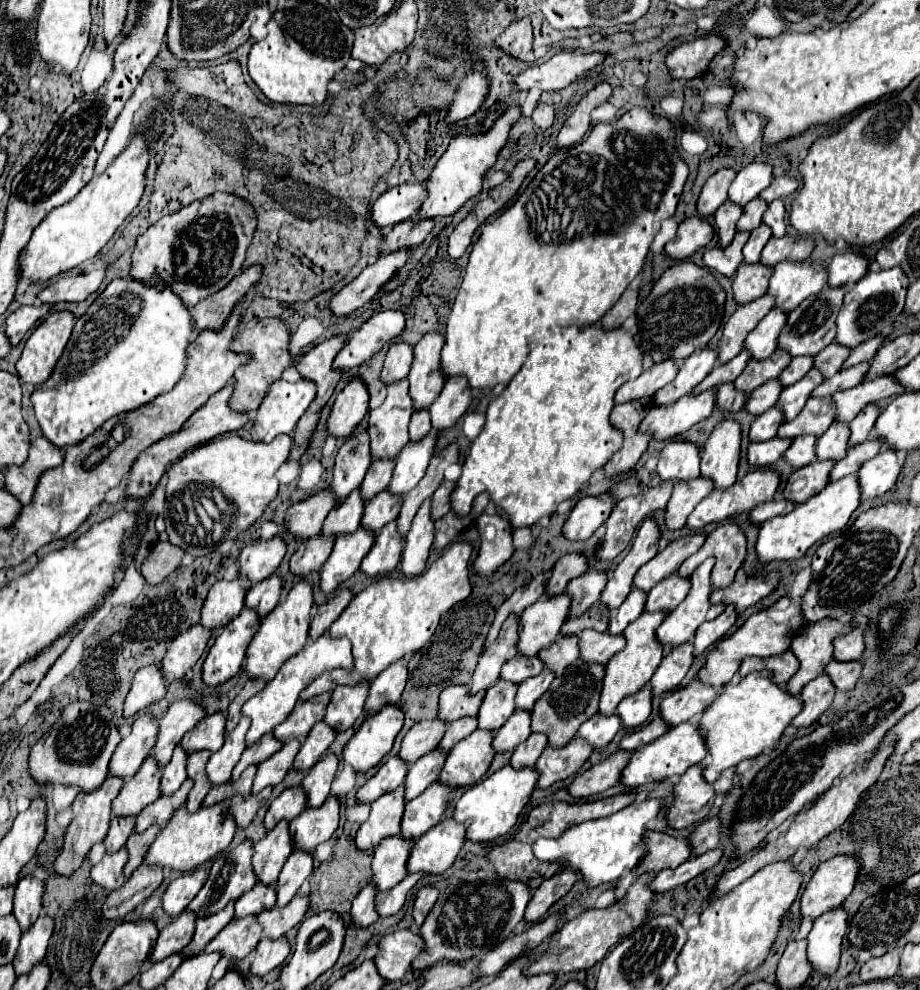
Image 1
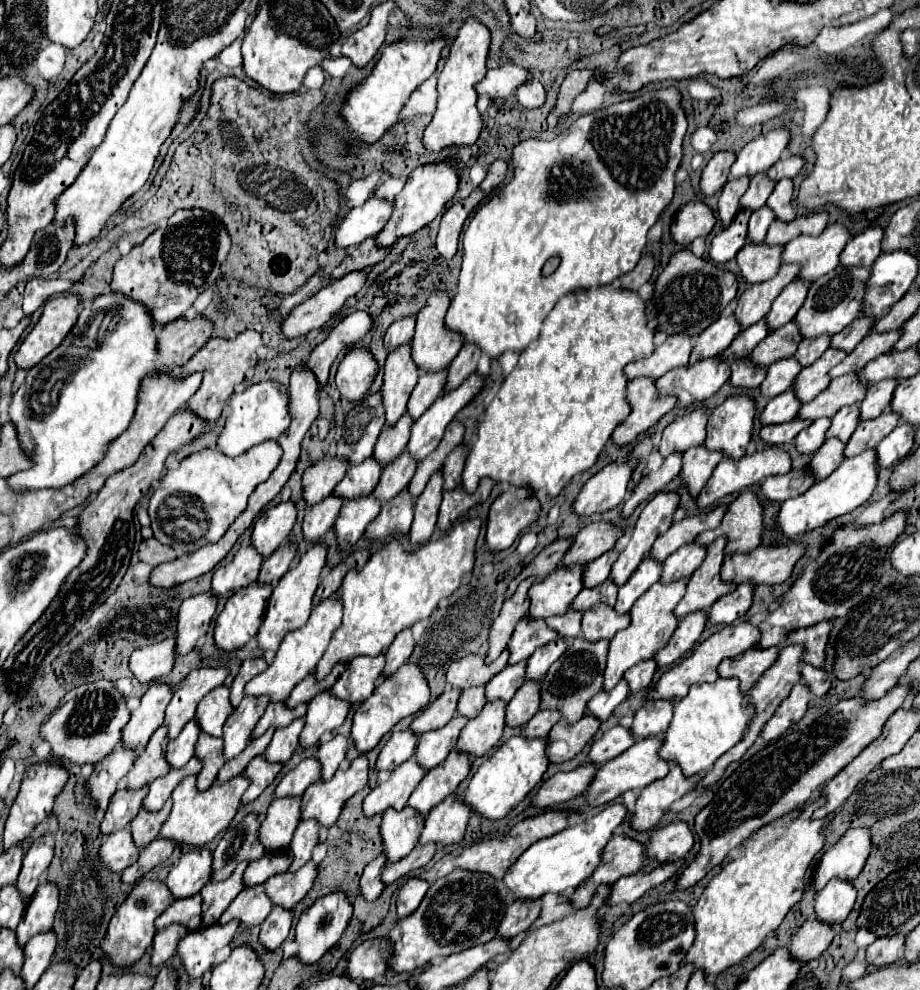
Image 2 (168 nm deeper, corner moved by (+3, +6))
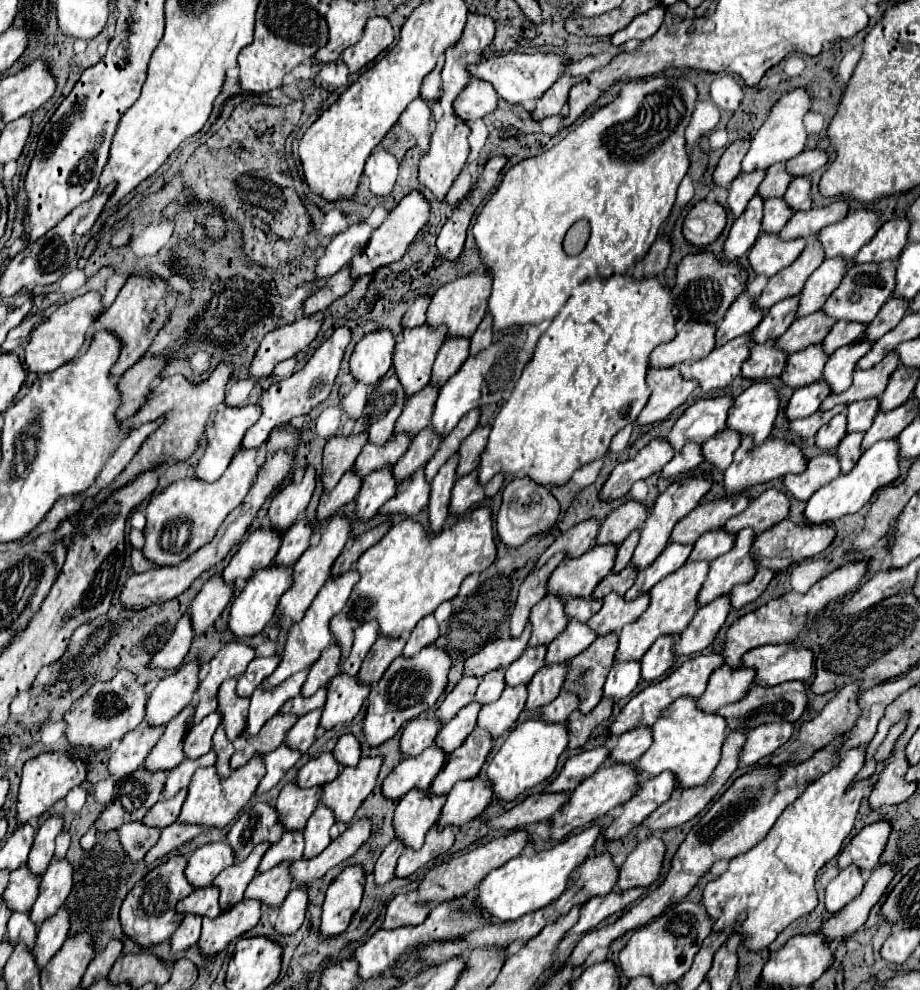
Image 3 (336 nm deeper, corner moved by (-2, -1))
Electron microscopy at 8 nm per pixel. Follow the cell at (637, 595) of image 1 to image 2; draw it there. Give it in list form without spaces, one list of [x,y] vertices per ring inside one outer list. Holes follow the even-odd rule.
[[[644,557],[642,563],[638,565],[638,569],[632,573],[632,577],[620,585],[618,589],[618,601],[616,601],[616,611],[618,613],[628,613],[630,607],[634,605],[634,601],[652,585],[660,579],[662,575],[662,563],[652,559],[652,557]]]

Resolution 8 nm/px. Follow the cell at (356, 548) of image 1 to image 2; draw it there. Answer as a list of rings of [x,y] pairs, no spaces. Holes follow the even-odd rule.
[[[374,493],[356,497],[356,499],[346,499],[340,515],[336,519],[336,535],[340,547],[352,547],[356,541],[362,537],[366,525],[376,517],[380,511],[380,499],[374,497]]]

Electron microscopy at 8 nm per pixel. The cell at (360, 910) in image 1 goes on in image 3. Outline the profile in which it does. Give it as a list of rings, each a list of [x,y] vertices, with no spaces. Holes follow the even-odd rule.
[[[395,838],[379,856],[377,864],[375,864],[375,870],[373,870],[373,876],[375,876],[375,884],[377,886],[383,886],[387,884],[393,876],[395,876],[395,866],[397,866],[397,860],[401,856],[401,852],[405,850],[403,842],[399,838]]]

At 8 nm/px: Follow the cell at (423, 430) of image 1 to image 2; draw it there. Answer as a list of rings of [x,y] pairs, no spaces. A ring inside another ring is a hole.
[[[448,369],[420,373],[418,383],[408,401],[408,413],[414,419],[418,419],[432,405],[432,401],[436,401],[436,397],[442,393],[442,389],[446,385],[446,375],[448,375]]]

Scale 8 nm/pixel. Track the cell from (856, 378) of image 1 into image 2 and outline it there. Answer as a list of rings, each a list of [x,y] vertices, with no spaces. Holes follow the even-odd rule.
[[[900,329],[894,331],[886,331],[886,333],[870,333],[866,339],[860,341],[860,345],[848,353],[848,357],[836,365],[832,369],[832,377],[840,377],[840,375],[848,375],[848,373],[858,373],[868,361],[876,359],[878,355],[890,351],[894,347],[894,343],[900,337]]]

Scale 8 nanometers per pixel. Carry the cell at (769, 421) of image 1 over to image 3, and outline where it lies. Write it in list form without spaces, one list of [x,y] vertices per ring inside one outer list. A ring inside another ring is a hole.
[[[823,380],[795,390],[795,394],[791,396],[785,408],[787,420],[799,420],[815,414],[819,410],[819,404],[827,398],[827,394],[829,394],[829,386]]]

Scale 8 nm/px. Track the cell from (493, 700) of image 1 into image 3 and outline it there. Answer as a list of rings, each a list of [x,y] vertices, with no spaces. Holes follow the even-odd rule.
[[[537,646],[537,648],[527,648],[519,660],[515,660],[507,672],[505,672],[505,684],[515,688],[519,684],[529,684],[531,678],[539,668],[543,668],[543,658],[545,658],[547,646]]]

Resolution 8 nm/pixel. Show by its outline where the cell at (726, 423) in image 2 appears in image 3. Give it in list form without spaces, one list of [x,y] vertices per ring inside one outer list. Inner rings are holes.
[[[755,382],[743,394],[739,394],[729,408],[727,428],[737,430],[741,436],[751,436],[759,446],[767,440],[777,416],[779,398],[769,382]]]

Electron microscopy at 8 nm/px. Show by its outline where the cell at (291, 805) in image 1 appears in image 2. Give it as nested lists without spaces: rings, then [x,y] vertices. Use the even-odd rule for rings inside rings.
[[[308,757],[300,761],[292,771],[288,771],[278,783],[274,795],[276,797],[300,797],[308,785],[320,779],[320,761],[316,757]]]

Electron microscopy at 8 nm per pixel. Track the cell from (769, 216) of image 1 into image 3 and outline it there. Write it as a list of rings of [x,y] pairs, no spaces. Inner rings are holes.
[[[805,176],[793,178],[787,192],[785,192],[785,196],[783,196],[783,200],[789,202],[789,206],[795,212],[807,212],[811,208],[809,188],[811,188],[811,178],[805,178]]]

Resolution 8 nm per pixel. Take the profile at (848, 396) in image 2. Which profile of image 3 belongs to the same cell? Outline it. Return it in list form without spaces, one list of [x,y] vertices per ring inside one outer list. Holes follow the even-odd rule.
[[[891,352],[877,366],[873,366],[869,370],[857,370],[853,374],[851,388],[841,392],[841,394],[829,394],[827,400],[819,406],[819,410],[827,412],[827,410],[835,408],[837,404],[853,404],[853,402],[859,402],[859,400],[865,400],[865,398],[881,396],[883,390],[887,388],[889,376],[893,374],[893,370],[897,370],[897,366],[899,366],[897,354]]]

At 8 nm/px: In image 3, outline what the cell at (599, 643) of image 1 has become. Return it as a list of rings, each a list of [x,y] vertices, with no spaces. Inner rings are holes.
[[[609,594],[603,598],[603,608],[589,620],[589,628],[597,632],[597,636],[605,634],[619,634],[625,624],[633,624],[647,608],[649,594],[639,596],[633,602],[627,602],[625,598],[617,594]]]

